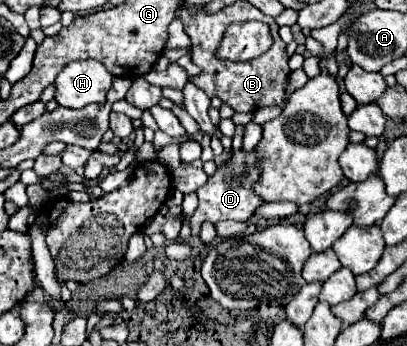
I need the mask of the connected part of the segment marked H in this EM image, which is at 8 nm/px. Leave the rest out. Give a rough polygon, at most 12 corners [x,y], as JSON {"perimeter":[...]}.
{"perimeter":[[95,60],[59,72],[55,100],[63,108],[101,104],[113,74]]}

